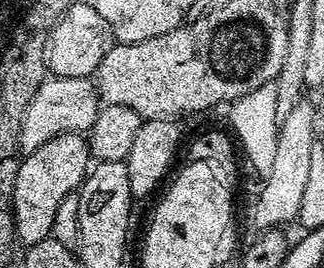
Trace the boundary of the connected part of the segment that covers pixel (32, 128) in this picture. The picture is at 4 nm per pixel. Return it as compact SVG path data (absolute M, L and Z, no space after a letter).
M51 76L44 79L37 94L33 94L33 102L25 106L25 118L21 118L18 151L23 154L32 152L37 150L37 146L45 146L45 142L66 132L90 133L100 107L98 91L86 76L81 78Z

